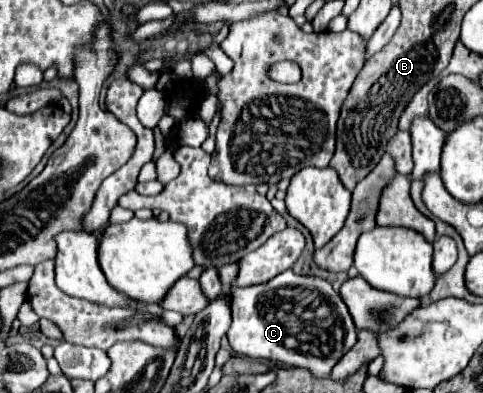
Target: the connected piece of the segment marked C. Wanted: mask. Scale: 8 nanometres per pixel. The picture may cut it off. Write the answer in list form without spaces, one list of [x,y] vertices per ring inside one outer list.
[[[292,269],[266,285],[232,287],[232,325],[228,341],[234,353],[252,359],[280,361],[308,369],[314,377],[328,377],[332,367],[358,341],[358,329],[342,297],[316,275],[298,275]]]

